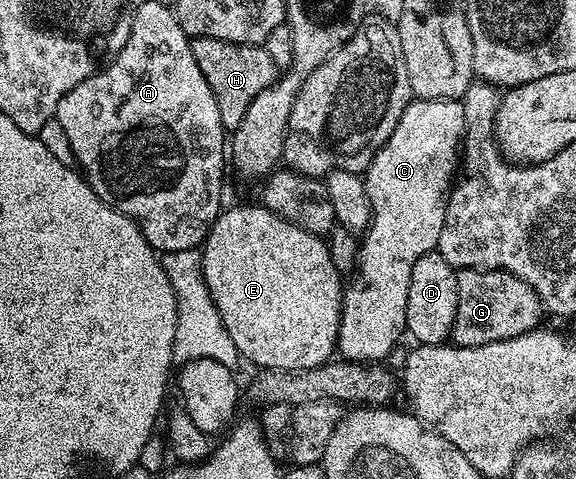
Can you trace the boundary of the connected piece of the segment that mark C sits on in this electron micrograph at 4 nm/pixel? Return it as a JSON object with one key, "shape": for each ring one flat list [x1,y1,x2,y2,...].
{"shape":[[412,99,401,114,393,134,389,134,368,165,363,188,367,192,367,203,371,205,371,218,357,248,357,263,350,277,351,285,348,283,343,289,337,341,337,352,342,359,352,362,383,362,394,350,395,343,405,336,409,274,413,274,413,262,417,262,421,254,438,249,441,226,445,226,447,197,461,160,464,126,465,110,459,100]]}

